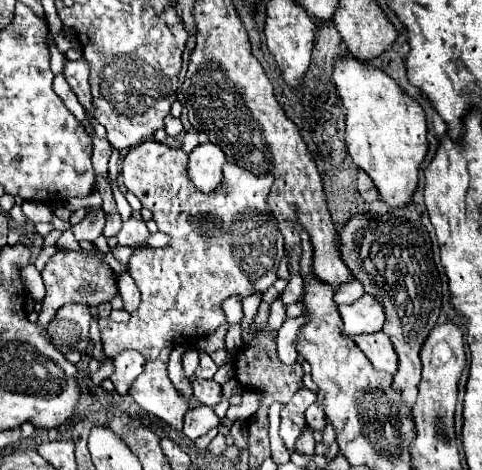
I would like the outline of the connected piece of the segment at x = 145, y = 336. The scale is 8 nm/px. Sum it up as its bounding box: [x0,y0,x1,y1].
[99,140,285,430]

